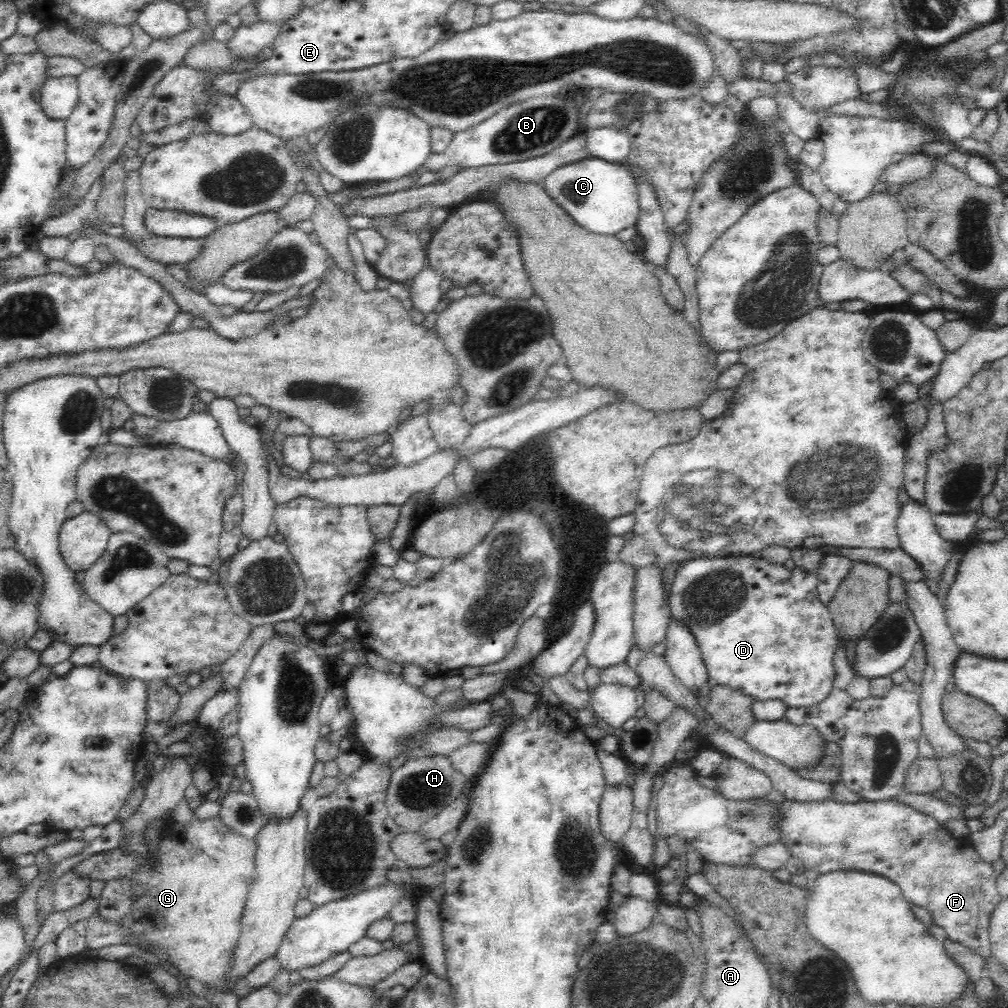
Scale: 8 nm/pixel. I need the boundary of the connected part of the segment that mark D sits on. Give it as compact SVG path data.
M726 556L726 558L692 558L678 565L674 576L671 595L668 600L671 616L684 621L694 633L696 642L701 650L702 658L706 663L710 688L717 685L728 686L734 690L740 690L743 694L754 700L778 700L787 708L801 708L817 706L832 693L836 671L834 671L834 653L838 646L837 634L826 603L819 597L818 577L816 573L803 573L797 568L788 571L782 564L772 564L763 557L750 556Z

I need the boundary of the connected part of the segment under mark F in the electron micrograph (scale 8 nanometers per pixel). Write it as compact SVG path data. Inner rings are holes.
M786 799L780 804L783 810L781 821L782 843L788 846L792 855L798 857L807 869L826 874L833 870L858 869L879 874L890 879L900 890L901 895L911 904L925 908L934 917L934 922L947 932L947 938L970 947L986 963L991 957L989 924L994 908L1003 899L998 892L998 876L991 864L978 858L976 864L960 864L966 844L958 840L947 826L934 818L895 800L856 803L792 802Z

